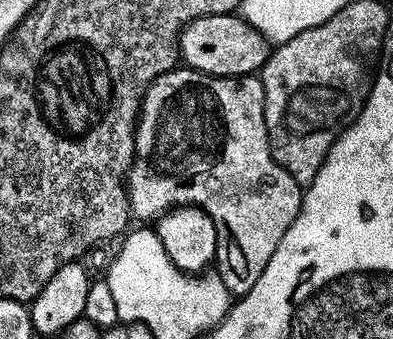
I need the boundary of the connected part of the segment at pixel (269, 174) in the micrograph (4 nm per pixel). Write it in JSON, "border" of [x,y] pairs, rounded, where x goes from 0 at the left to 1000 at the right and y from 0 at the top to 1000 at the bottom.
{"border":[[[450,192],[435,209],[412,209],[389,230],[372,268],[372,304],[387,316],[417,316],[407,327],[407,366],[397,375],[397,413],[387,422],[387,472],[377,481],[377,496],[331,540],[331,634],[338,649],[382,646],[397,652],[443,611],[509,611],[550,658],[552,673],[565,684],[550,723],[547,785],[565,802],[575,853],[601,876],[616,876],[667,817],[677,782],[687,782],[687,758],[707,735],[718,699],[738,676],[738,664],[758,640],[768,608],[768,552],[753,537],[753,525],[715,487],[692,457],[692,431],[682,413],[682,372],[672,342],[672,254],[667,239],[649,218],[606,221],[583,227],[578,221],[527,221],[511,209],[491,209],[489,201]]]}

